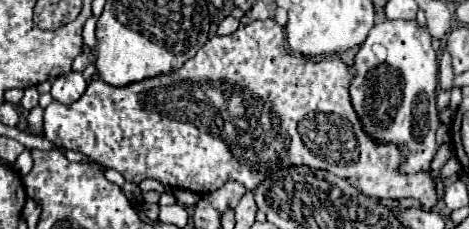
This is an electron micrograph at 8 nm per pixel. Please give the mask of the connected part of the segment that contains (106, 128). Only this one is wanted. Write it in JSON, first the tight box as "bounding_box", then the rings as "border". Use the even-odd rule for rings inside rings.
{"bounding_box":[43,20,437,210],"border":[[[255,20],[229,36],[209,38],[195,58],[169,74],[145,78],[127,86],[91,80],[77,102],[61,104],[53,100],[45,108],[43,132],[53,144],[77,150],[87,158],[121,172],[127,182],[135,184],[145,178],[155,178],[165,188],[209,194],[219,190],[227,180],[237,180],[245,184],[247,190],[255,190],[255,186],[275,170],[309,166],[355,182],[363,194],[395,200],[411,196],[421,202],[421,208],[431,210],[437,202],[437,192],[429,172],[411,176],[399,174],[397,166],[403,160],[399,148],[395,144],[379,144],[363,132],[349,98],[351,76],[353,72],[339,56],[313,62],[307,56],[289,54],[283,28],[275,20]]]}

